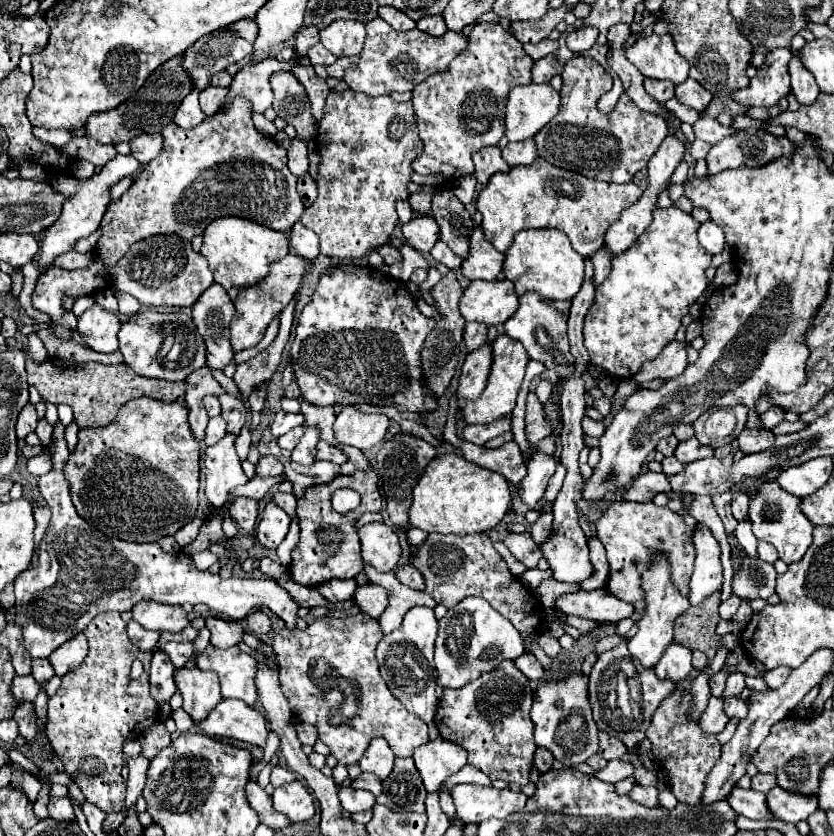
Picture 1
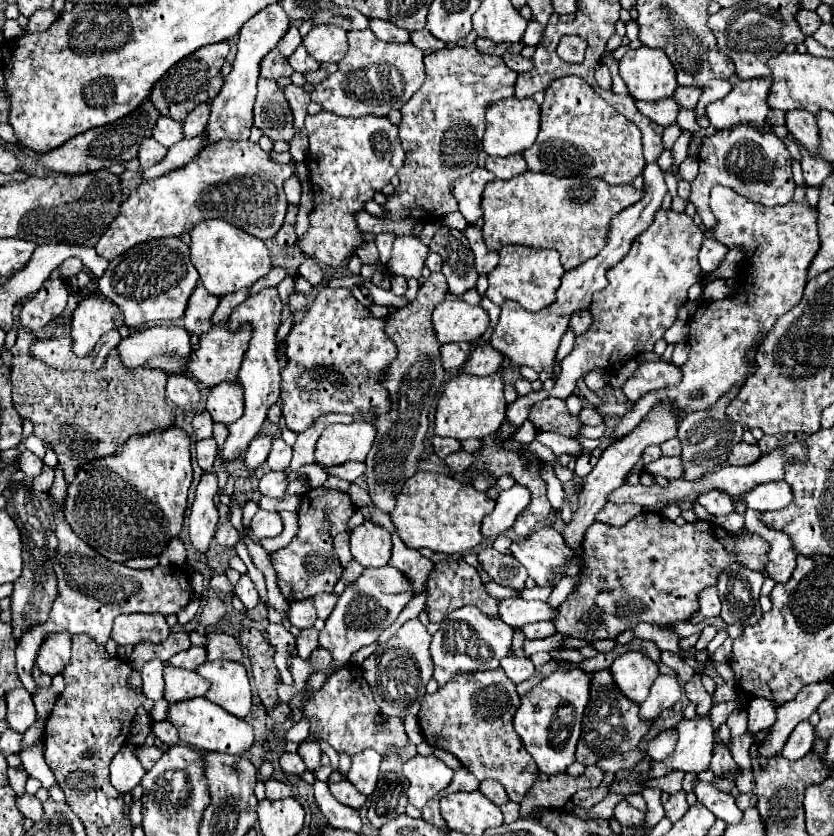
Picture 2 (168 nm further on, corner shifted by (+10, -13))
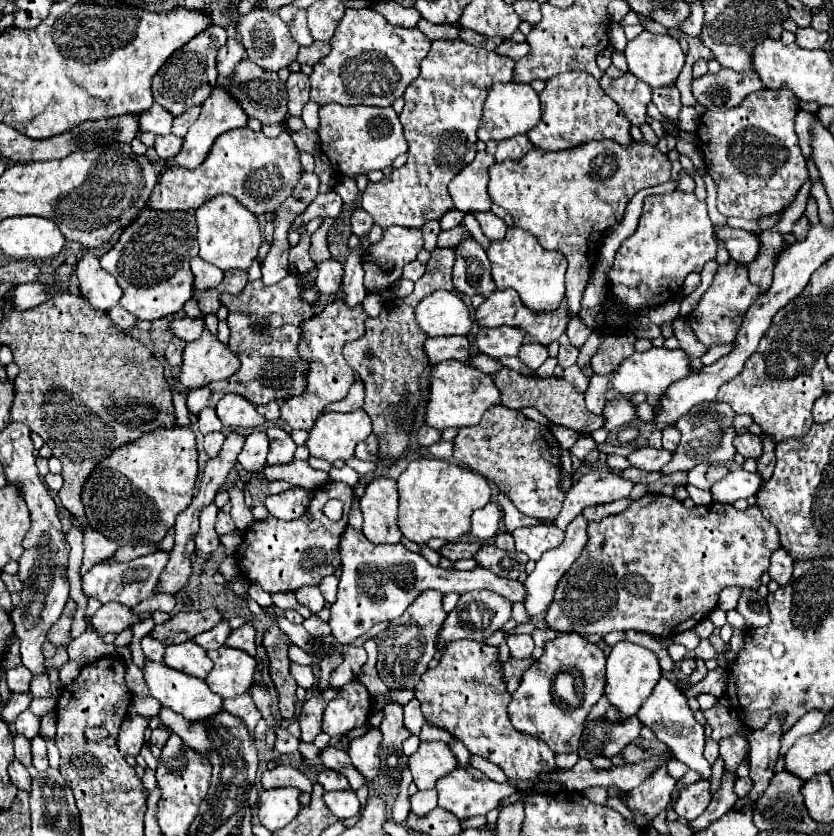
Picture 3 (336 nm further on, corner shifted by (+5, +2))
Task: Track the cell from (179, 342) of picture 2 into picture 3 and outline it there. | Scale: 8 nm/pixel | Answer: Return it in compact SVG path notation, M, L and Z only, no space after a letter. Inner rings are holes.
M192 317L174 319L172 331L176 337L182 337L184 341L196 341L196 337L204 333L204 319L192 319Z

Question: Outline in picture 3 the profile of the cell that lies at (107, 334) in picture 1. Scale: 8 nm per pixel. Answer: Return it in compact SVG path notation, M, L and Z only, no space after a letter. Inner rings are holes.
M86 253L80 257L80 261L76 263L76 277L80 281L82 297L86 297L96 309L108 311L122 297L122 289L118 287L114 277L100 267L94 253Z

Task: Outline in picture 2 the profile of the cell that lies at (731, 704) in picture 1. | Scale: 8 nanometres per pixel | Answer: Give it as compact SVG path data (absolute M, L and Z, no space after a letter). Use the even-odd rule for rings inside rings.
M721 724L719 730L715 732L715 740L713 740L713 758L711 758L711 772L715 776L721 776L729 770L733 770L735 762L733 756L729 756L729 728L727 724Z

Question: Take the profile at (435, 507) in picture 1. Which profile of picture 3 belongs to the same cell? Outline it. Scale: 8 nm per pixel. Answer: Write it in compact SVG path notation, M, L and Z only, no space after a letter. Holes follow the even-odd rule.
M416 459L416 461L408 463L406 471L398 477L398 493L400 493L398 529L402 531L402 535L406 539L410 539L418 545L428 543L428 539L432 539L432 537L440 537L448 543L460 539L470 529L470 515L476 509L482 509L490 501L490 485L482 475L478 475L470 469L464 469L456 463L442 461L442 459Z

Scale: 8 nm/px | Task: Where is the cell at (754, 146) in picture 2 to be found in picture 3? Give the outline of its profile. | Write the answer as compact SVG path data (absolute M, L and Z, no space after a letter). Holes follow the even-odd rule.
M760 89L742 101L742 105L728 111L706 111L696 129L696 145L704 155L706 169L718 187L718 211L726 217L758 219L760 215L774 215L784 211L798 195L808 179L806 159L798 147L794 133L794 117L800 111L800 99L788 89Z

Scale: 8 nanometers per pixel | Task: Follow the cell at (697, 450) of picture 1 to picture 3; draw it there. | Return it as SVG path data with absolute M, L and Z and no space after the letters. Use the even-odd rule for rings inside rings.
M642 447L634 453L630 453L626 459L630 461L632 467L644 469L644 471L660 471L668 461L670 453L666 449L652 449L652 447Z

